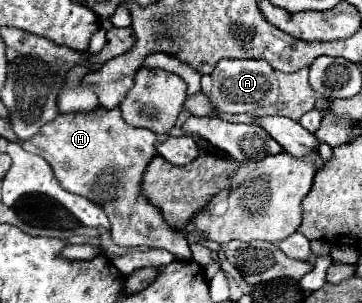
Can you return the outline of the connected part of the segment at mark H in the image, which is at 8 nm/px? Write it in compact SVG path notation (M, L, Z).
M97 107L89 113L57 115L57 119L43 125L35 137L23 141L23 149L43 157L65 191L95 201L95 205L107 213L115 245L165 249L187 261L191 259L191 251L185 233L173 231L165 223L159 209L149 205L141 193L143 173L149 161L157 155L155 143L163 139L165 135L151 133L149 129L135 129L123 123L119 107Z

